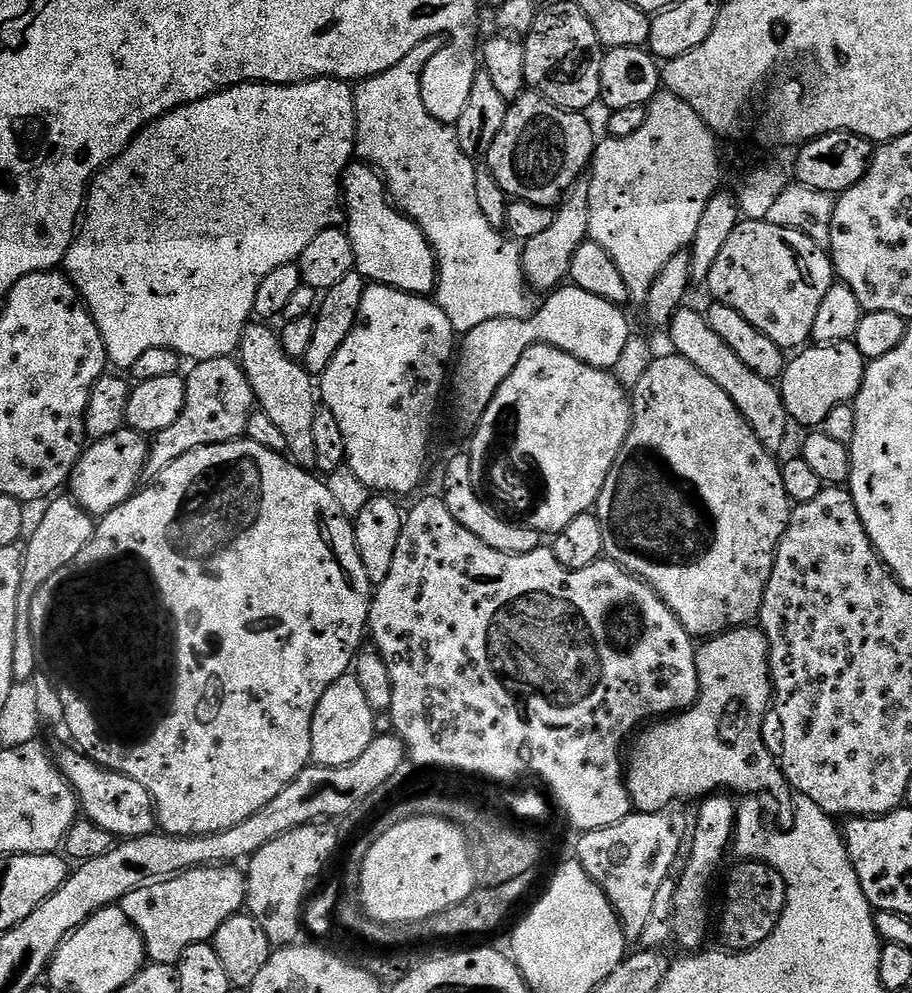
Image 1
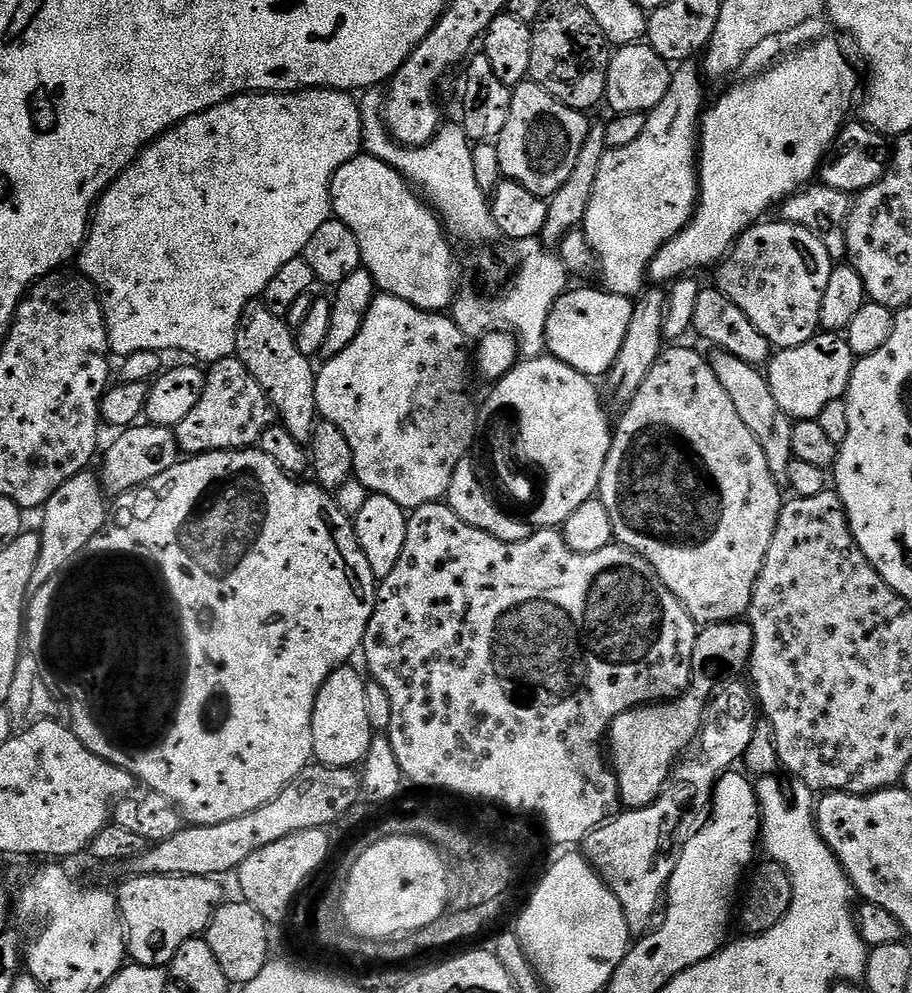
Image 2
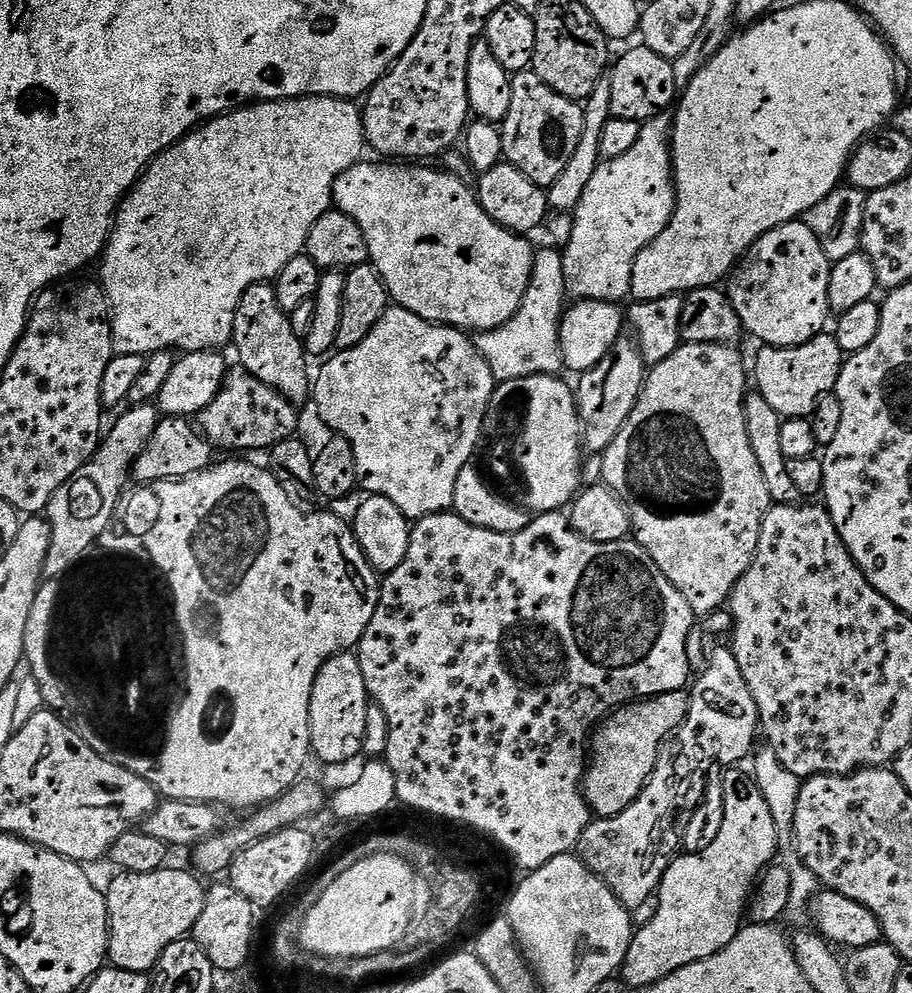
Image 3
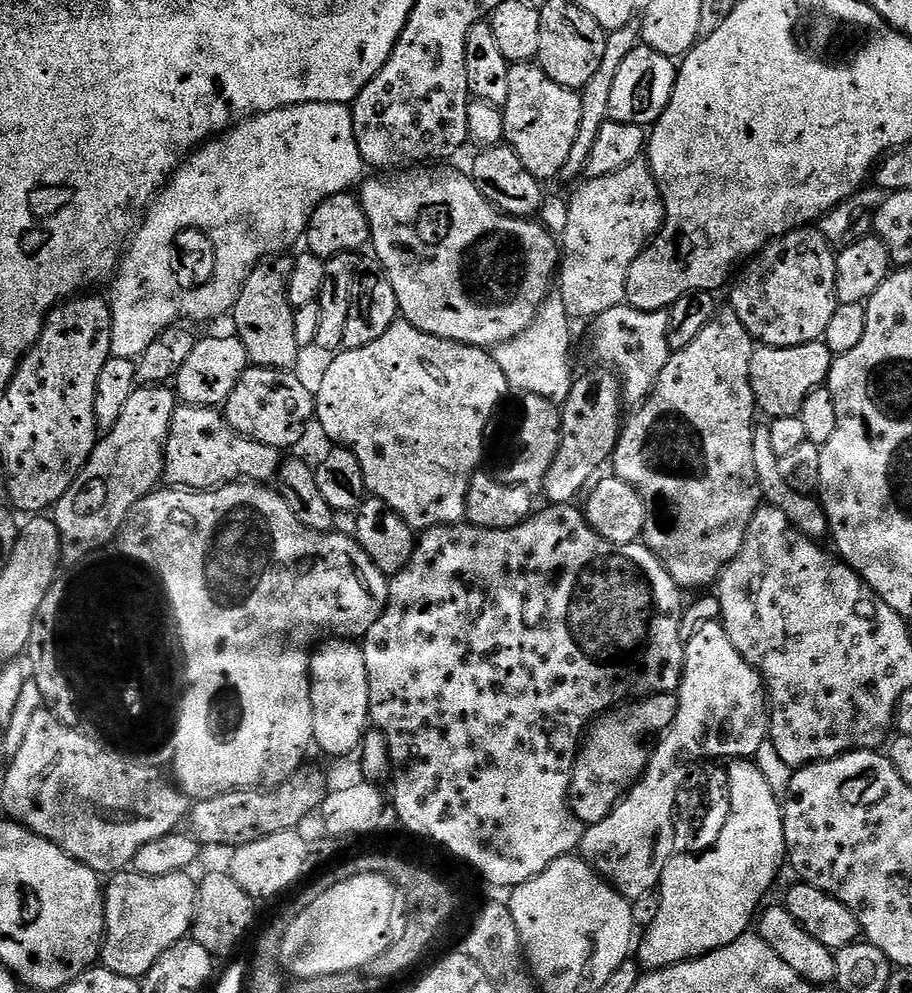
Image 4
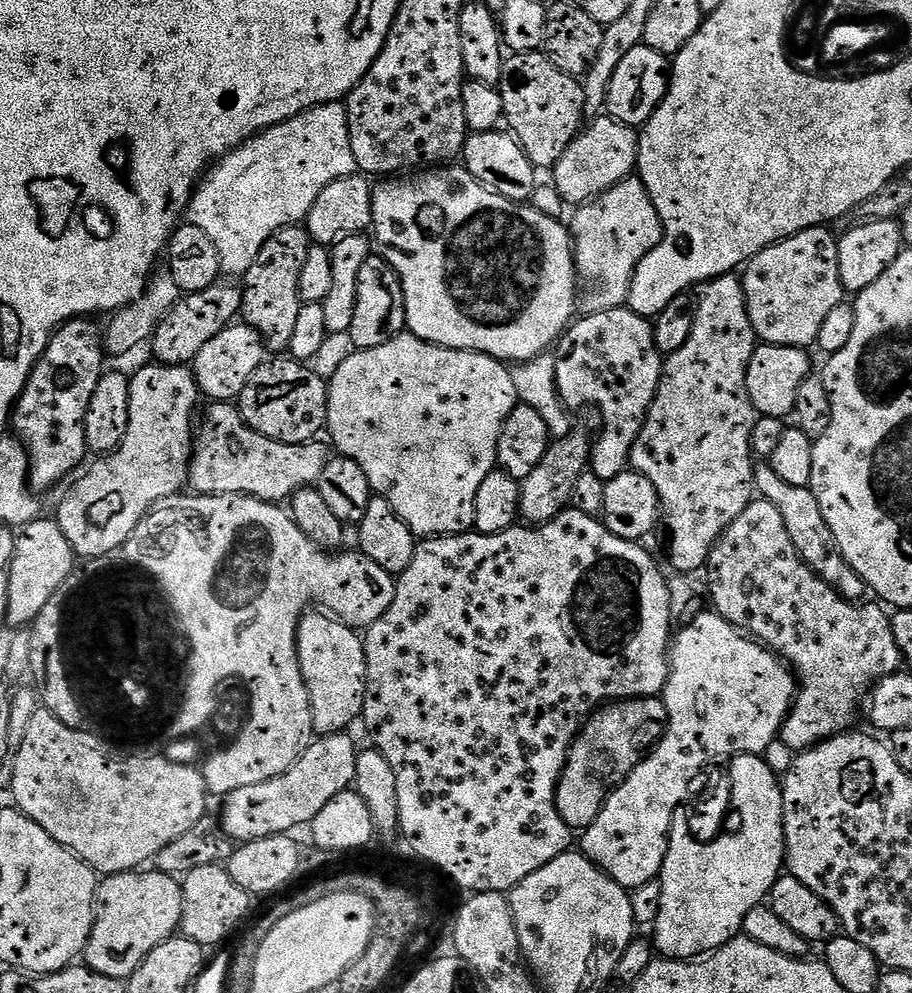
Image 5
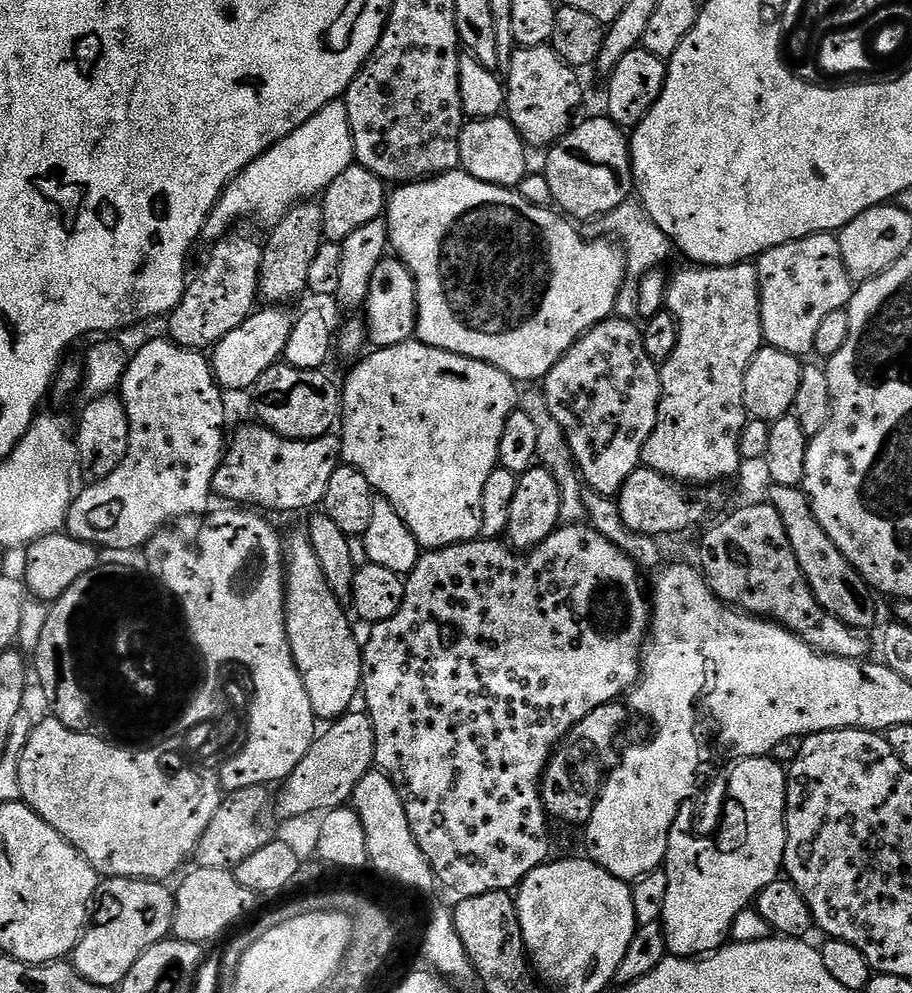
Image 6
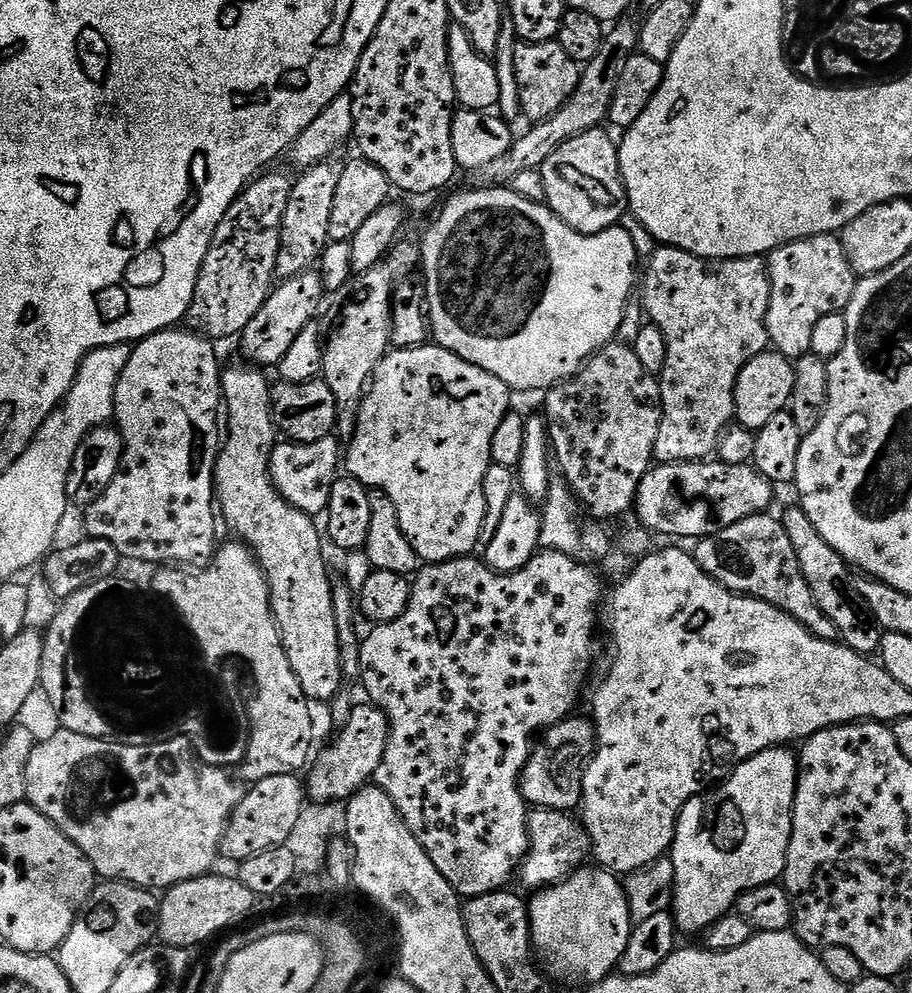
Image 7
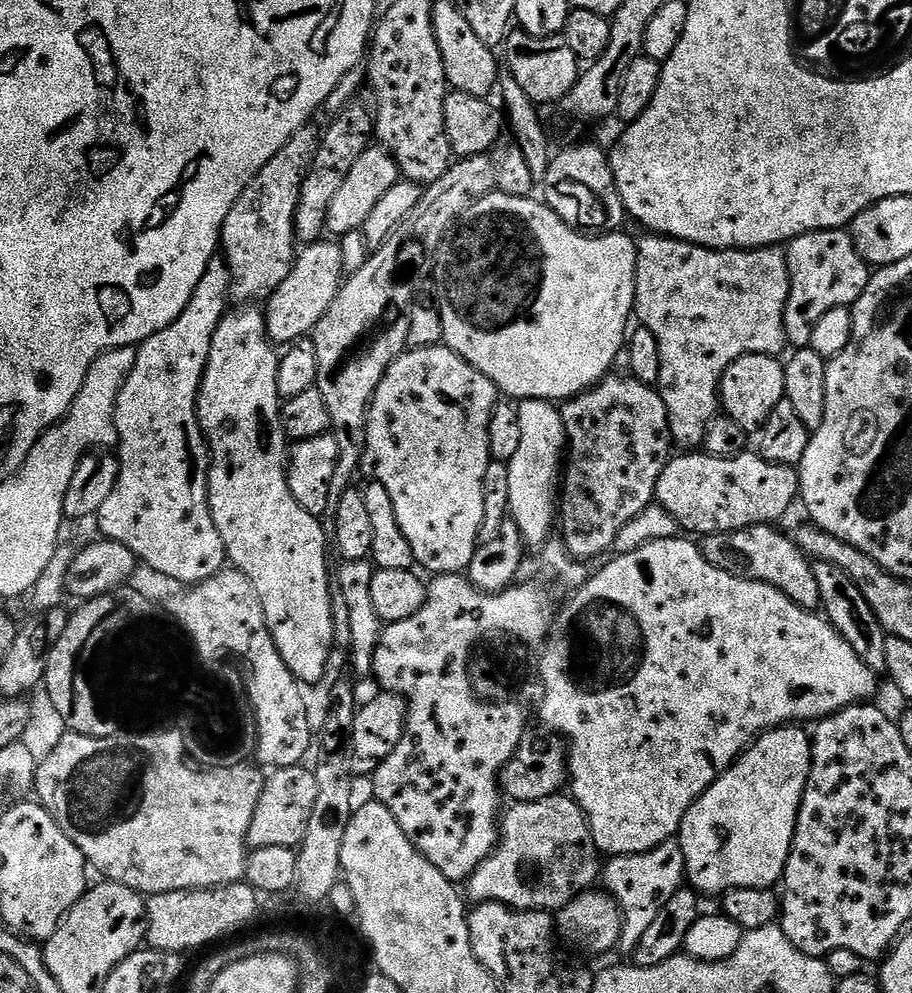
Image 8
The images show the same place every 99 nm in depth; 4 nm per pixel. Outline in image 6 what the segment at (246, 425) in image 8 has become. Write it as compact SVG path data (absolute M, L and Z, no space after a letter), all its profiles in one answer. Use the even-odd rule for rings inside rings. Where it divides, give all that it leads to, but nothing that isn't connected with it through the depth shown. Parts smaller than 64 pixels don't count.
M307 535L287 537L286 540L286 575L284 577L284 621L286 634L290 642L292 657L296 663L298 674L302 678L302 686L306 686L306 695L310 697L310 706L314 710L317 721L335 722L347 716L352 704L357 703L364 683L364 654L361 641L356 641L352 633L352 624L348 621L348 612L340 604L338 598L327 585L322 574L322 566L318 566L318 558L314 555L314 546L310 546Z

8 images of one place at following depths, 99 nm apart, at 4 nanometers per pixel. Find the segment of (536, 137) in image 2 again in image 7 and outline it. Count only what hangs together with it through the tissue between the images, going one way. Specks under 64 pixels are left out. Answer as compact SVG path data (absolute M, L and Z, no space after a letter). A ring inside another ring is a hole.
M555 39L546 42L534 42L533 44L517 43L514 50L514 70L518 74L518 98L520 99L521 113L525 117L528 115L529 121L535 122L550 118L566 103L570 94L574 94L580 81L582 68L574 58L570 58L570 54L566 54L566 50L562 50L559 39Z

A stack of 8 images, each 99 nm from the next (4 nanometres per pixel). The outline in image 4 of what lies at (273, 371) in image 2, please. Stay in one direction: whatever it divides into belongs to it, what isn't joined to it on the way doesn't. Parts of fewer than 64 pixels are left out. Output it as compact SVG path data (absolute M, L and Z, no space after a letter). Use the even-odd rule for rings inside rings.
M288 254L267 256L246 278L242 294L232 307L230 320L236 323L235 335L239 336L248 351L249 361L257 368L295 369L302 356L298 337L294 334L296 313L288 301L288 283L293 257Z

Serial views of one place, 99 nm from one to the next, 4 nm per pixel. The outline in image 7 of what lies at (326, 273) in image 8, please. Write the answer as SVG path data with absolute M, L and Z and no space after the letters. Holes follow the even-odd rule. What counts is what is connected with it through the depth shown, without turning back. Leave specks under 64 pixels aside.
M309 270L301 276L293 276L277 283L268 295L268 301L264 303L262 310L254 314L254 322L250 322L250 326L246 326L242 333L244 352L252 359L249 361L256 366L279 365L286 350L290 350L294 338L298 338L304 327L317 319L316 311L320 308L320 299L325 299L325 296L324 283L316 270Z

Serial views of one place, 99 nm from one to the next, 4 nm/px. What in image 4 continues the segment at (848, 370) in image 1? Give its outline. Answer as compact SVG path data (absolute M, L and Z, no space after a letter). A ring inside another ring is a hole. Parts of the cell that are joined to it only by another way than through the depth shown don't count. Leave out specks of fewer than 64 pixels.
M823 340L789 348L757 347L750 362L750 380L757 409L763 415L765 412L768 418L799 416L800 407L808 401L808 395L815 388L825 387L833 359L834 354Z

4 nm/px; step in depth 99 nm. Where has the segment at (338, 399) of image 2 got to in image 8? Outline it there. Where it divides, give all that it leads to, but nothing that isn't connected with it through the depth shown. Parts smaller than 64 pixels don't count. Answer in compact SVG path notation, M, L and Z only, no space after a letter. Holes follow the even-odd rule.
M447 346L435 348L413 348L405 351L386 370L382 382L372 395L372 404L368 407L368 433L366 442L368 451L360 463L363 475L368 475L369 481L386 486L386 494L390 494L390 502L394 502L394 514L398 514L398 526L402 526L402 534L406 534L406 542L410 542L410 550L414 550L414 558L419 567L424 567L428 574L443 574L446 572L463 573L474 558L477 550L478 530L482 526L484 503L482 502L482 486L486 478L486 470L492 460L490 454L490 418L494 406L498 402L498 389L474 366L470 366L461 356Z

